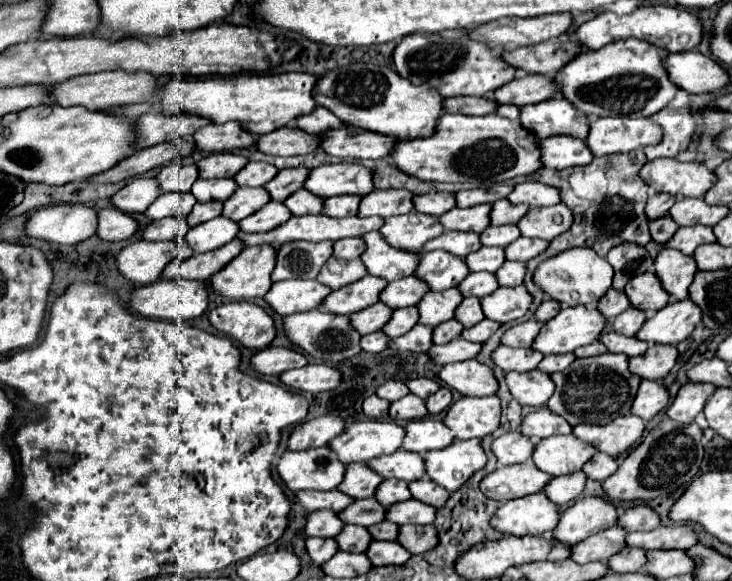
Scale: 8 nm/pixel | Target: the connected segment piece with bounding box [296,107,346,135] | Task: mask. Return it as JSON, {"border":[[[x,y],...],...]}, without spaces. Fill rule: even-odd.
{"border":[[[316,107],[316,113],[310,113],[308,117],[298,117],[296,125],[308,133],[326,133],[326,131],[332,131],[332,129],[340,129],[344,127],[346,123],[344,121],[338,121],[336,115],[330,111],[330,109],[324,109],[324,107]]]}

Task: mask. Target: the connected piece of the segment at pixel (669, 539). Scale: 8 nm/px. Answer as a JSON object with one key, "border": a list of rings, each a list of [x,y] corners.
{"border":[[[690,525],[656,527],[652,531],[628,533],[628,547],[642,549],[690,549],[698,543],[698,535]]]}

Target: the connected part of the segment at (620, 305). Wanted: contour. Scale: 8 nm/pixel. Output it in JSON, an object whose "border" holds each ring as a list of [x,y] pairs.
{"border":[[[610,287],[608,293],[598,301],[598,309],[600,309],[600,313],[602,313],[606,319],[620,315],[620,313],[626,311],[628,307],[630,307],[630,299],[626,297],[626,293],[624,293],[624,291],[618,291],[618,289],[614,289],[614,287]]]}

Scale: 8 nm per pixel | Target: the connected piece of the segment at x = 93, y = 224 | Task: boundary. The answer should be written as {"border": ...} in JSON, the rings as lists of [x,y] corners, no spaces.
{"border":[[[60,203],[34,211],[26,223],[30,237],[58,245],[72,245],[92,237],[98,229],[98,211],[86,205]]]}

